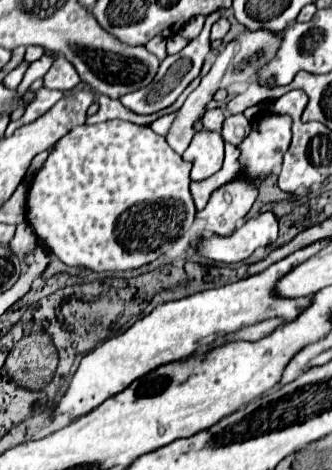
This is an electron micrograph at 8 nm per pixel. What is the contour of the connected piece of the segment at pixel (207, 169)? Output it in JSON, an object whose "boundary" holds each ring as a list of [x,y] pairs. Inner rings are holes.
{"boundary":[[[199,131],[187,151],[183,153],[185,161],[193,163],[191,179],[203,181],[215,175],[223,165],[223,139],[219,133],[213,131]]]}

